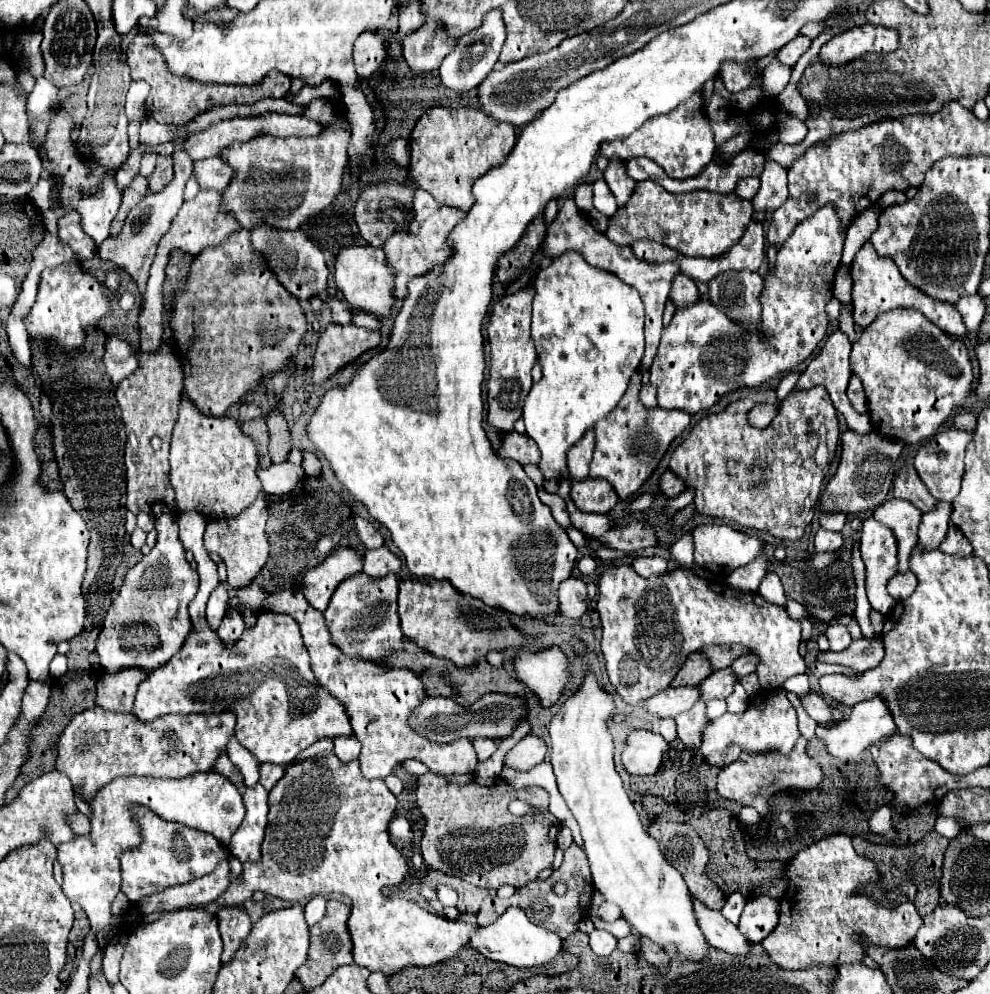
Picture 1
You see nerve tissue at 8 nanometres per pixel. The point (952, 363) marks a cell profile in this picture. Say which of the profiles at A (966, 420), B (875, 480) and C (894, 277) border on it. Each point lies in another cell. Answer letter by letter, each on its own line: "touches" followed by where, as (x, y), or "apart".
A: touches (955, 412)
B: touches (892, 438)
C: touches (917, 311)

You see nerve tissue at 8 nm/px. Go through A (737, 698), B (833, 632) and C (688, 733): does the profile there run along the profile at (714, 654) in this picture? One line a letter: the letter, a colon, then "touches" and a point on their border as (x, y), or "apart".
A: apart
B: apart
C: apart

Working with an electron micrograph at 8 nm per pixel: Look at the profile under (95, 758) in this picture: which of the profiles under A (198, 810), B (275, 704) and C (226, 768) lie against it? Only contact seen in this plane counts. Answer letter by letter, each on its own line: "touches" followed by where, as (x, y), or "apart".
A: touches (148, 776)
B: touches (187, 714)
C: touches (216, 759)

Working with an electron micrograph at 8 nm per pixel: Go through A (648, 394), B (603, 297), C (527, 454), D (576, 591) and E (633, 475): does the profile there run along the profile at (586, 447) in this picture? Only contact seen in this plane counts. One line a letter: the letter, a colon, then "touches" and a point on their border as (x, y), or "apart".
A: apart
B: touches (572, 446)
C: apart
D: apart
E: touches (593, 451)

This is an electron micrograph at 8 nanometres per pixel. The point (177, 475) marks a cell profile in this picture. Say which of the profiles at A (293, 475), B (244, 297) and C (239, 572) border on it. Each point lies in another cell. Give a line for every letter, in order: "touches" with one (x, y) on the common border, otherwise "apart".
A: touches (260, 481)
B: touches (200, 409)
C: touches (241, 512)

